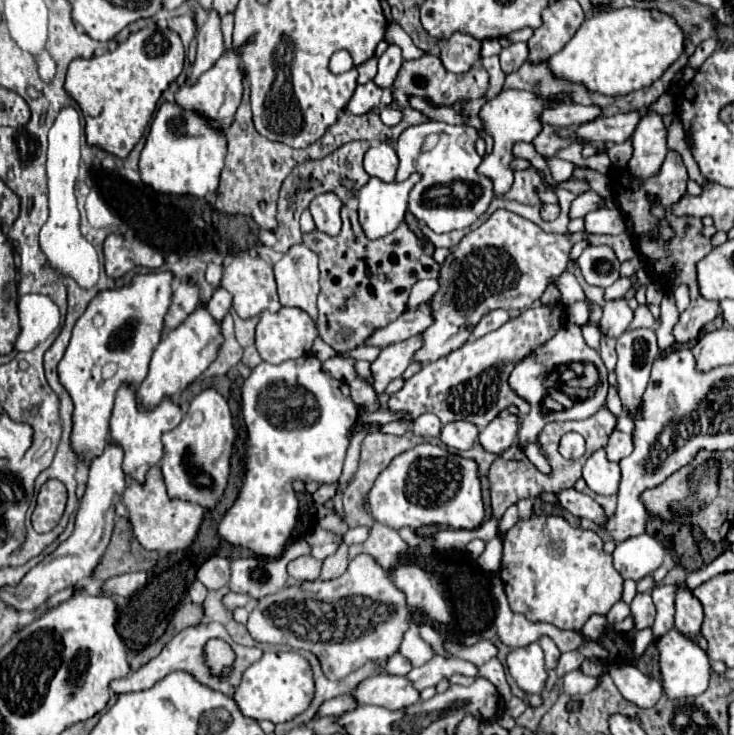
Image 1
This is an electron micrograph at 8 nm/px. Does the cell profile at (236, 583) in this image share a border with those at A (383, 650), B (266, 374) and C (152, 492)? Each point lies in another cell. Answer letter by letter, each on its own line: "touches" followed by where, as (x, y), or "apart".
A: touches (272, 593)
B: touches (266, 556)
C: apart

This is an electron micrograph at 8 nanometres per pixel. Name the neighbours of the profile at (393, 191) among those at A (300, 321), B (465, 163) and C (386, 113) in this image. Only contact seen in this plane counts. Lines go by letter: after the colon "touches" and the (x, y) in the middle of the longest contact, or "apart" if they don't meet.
A: apart
B: touches (412, 186)
C: apart

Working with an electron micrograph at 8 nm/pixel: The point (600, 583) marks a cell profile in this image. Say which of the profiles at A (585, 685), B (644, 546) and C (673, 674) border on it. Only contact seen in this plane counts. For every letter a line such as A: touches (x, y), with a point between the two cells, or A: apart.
A: apart
B: touches (616, 568)
C: apart

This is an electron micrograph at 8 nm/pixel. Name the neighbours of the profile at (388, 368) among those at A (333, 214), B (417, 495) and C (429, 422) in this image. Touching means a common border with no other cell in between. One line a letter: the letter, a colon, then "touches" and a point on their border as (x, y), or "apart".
A: apart
B: apart
C: apart

